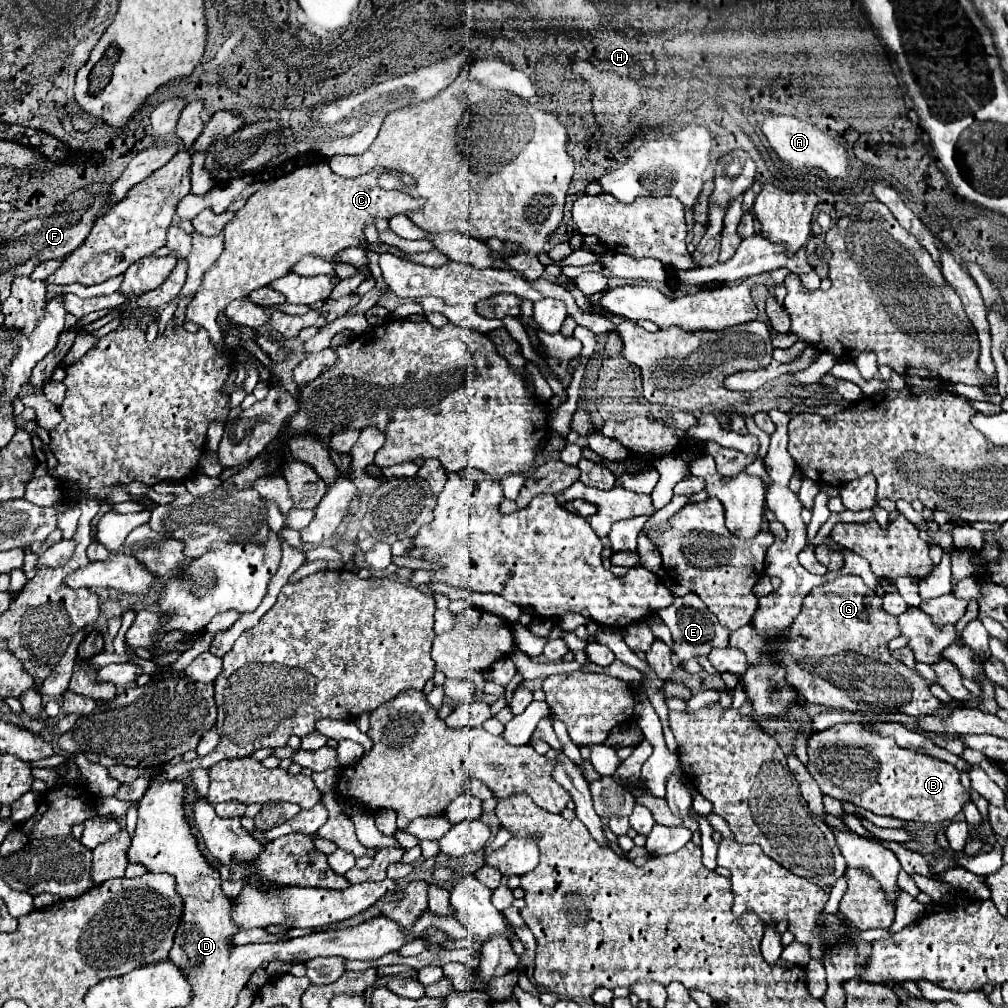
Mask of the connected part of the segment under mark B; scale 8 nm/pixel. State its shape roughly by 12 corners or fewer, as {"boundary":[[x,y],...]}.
{"boundary":[[863,724],[807,742],[823,794],[935,824],[969,792],[957,768]]}

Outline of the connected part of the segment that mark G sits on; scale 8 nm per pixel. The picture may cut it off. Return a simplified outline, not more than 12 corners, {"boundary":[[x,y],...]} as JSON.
{"boundary":[[859,576],[805,596],[787,664],[805,702],[921,716],[943,704],[887,650]]}

